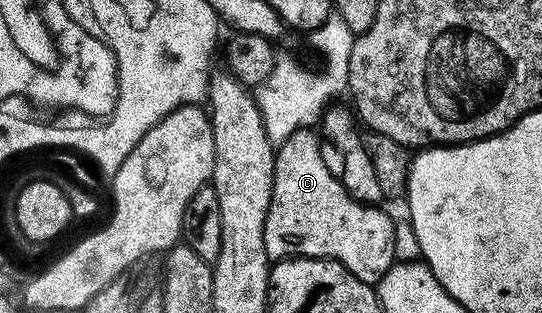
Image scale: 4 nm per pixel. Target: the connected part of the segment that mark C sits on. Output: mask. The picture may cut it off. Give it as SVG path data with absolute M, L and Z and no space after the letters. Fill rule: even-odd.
M312 128L295 130L276 150L276 167L272 199L266 216L264 239L269 259L279 260L299 256L301 258L333 258L340 262L358 280L379 283L386 271L394 264L392 253L396 250L396 226L379 205L359 202L342 188L340 181L326 168L321 139Z

